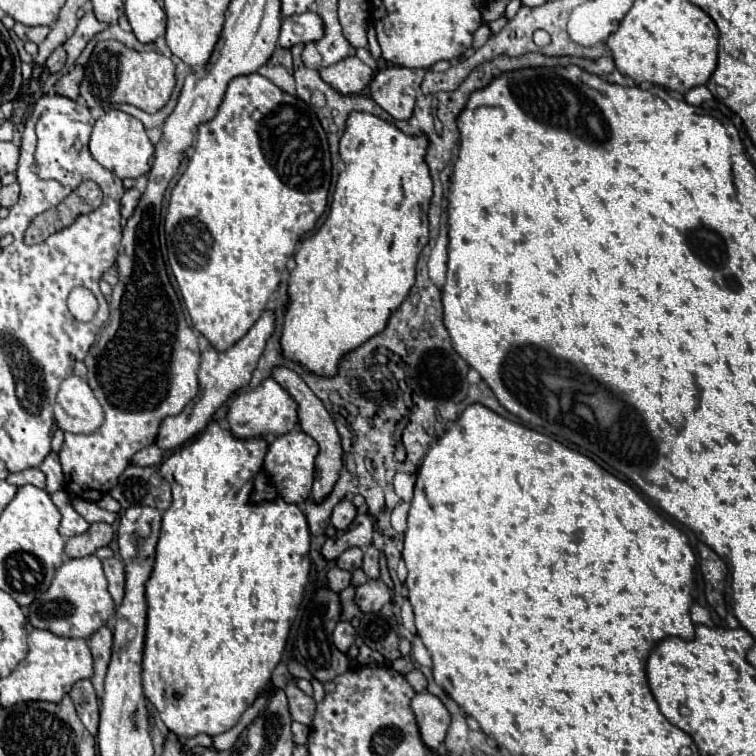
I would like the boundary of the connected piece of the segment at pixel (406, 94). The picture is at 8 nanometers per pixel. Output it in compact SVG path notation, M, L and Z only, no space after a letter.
M392 66L380 70L370 84L370 96L392 118L408 120L414 110L422 76L424 76L422 68Z

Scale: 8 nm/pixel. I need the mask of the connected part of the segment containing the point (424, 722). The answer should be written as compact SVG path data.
M418 692L412 698L412 710L416 714L424 744L432 750L438 750L450 726L450 712L440 702L440 698L430 692Z

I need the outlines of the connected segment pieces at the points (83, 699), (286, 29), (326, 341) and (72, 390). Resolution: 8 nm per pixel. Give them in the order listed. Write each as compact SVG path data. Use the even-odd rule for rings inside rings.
M78 680L74 684L74 688L70 690L70 698L74 700L74 706L76 706L76 712L82 720L82 724L88 728L90 734L96 736L100 706L98 706L96 692L92 688L92 682L90 680Z
M316 12L294 14L282 22L280 48L290 50L296 44L318 42L322 36L324 36L324 24Z
M350 112L348 120L346 120L346 130L340 138L340 158L344 162L344 170L340 172L336 182L336 190L332 196L332 206L330 206L330 214L324 220L324 224L320 226L320 230L316 230L312 236L308 236L298 254L296 254L296 268L290 272L290 286L288 286L288 294L290 294L290 306L286 312L286 320L284 320L284 330L282 330L282 352L288 360L294 360L302 366L306 366L308 370L312 370L318 376L334 376L338 360L358 348L358 344L364 344L366 340L370 340L370 336L376 336L378 332L382 332L382 328L386 326L390 314L402 304L402 300L406 298L408 290L412 288L414 280L416 280L416 260L422 252L422 248L428 242L428 202L432 198L432 180L430 180L430 170L428 164L424 160L428 148L428 140L426 136L406 136L402 130L398 130L392 122L386 122L374 114L368 112Z
M72 374L58 390L54 418L58 428L64 432L90 434L102 426L104 412L88 382Z

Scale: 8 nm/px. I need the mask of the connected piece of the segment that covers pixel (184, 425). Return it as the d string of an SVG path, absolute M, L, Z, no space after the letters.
M266 310L262 312L262 316L256 320L256 324L246 332L246 336L242 336L234 346L230 346L228 350L220 352L214 350L212 346L208 350L202 352L202 362L200 362L200 370L198 370L198 382L200 382L200 392L198 396L182 410L182 414L178 416L168 416L158 432L156 444L162 450L174 450L180 448L186 440L192 440L198 432L202 432L206 428L206 424L210 422L210 418L214 416L214 412L228 400L228 396L232 392L236 392L238 388L244 388L250 382L252 370L256 368L256 362L266 346L266 340L270 338L270 334L274 332L274 312Z

